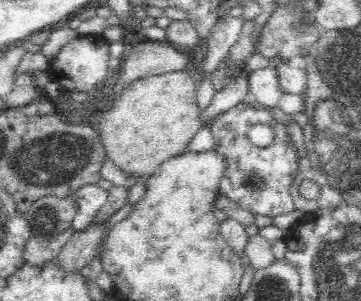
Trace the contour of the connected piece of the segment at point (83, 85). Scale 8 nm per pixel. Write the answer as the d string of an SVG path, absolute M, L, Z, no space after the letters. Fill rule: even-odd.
M102 34L78 35L61 47L48 63L46 73L49 81L60 85L62 92L69 91L80 101L93 101L93 92L97 85L109 83L113 74L108 67L110 43Z

